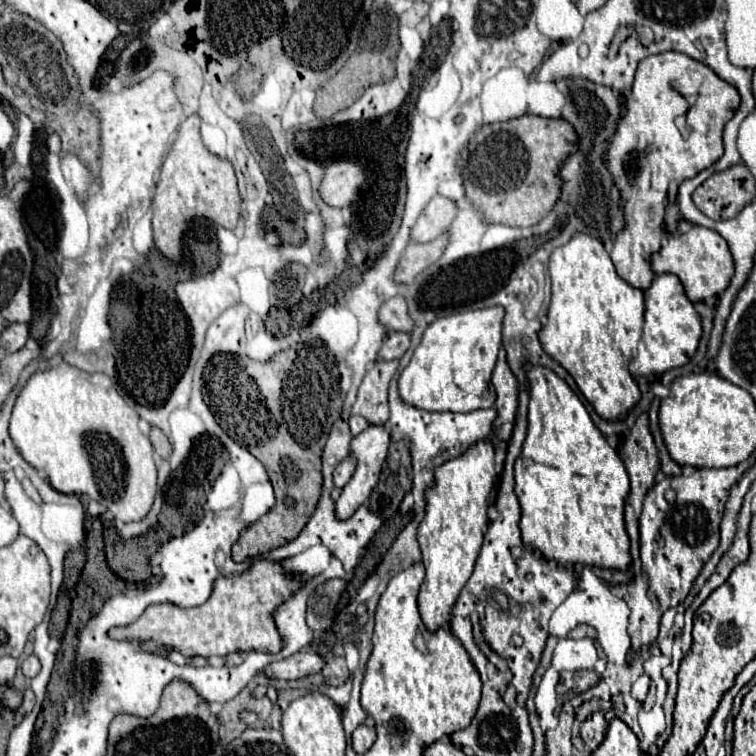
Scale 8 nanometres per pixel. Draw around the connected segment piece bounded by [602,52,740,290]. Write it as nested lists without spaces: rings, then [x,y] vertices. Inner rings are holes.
[[[662,52],[662,54],[654,54],[648,56],[644,60],[640,60],[638,70],[636,70],[636,78],[632,84],[630,94],[624,100],[624,112],[620,114],[620,118],[616,120],[616,128],[614,128],[614,136],[606,148],[606,152],[602,154],[602,160],[610,172],[610,176],[614,178],[614,184],[620,190],[622,196],[622,216],[624,216],[624,228],[620,234],[616,234],[614,248],[610,252],[612,262],[616,266],[616,272],[630,282],[632,286],[646,290],[654,278],[652,270],[650,270],[650,254],[654,254],[656,250],[660,250],[662,244],[662,236],[664,236],[664,208],[666,208],[666,200],[668,200],[668,186],[670,182],[682,184],[684,180],[694,178],[698,172],[706,170],[708,166],[712,166],[722,154],[722,130],[724,124],[734,116],[736,108],[740,104],[740,94],[734,86],[730,86],[728,82],[720,80],[708,66],[704,66],[702,62],[682,54],[682,52]],[[690,94],[698,94],[698,100],[690,105],[687,99]],[[686,114],[688,126],[692,128],[690,138],[682,138],[674,118]]]

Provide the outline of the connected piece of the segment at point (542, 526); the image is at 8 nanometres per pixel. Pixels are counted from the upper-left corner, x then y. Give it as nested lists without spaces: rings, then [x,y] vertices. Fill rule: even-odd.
[[[526,364],[524,366],[526,378],[528,378],[528,388],[530,388],[530,402],[528,402],[528,430],[526,430],[526,440],[522,444],[522,452],[516,458],[514,464],[514,476],[516,476],[516,496],[522,508],[522,516],[520,516],[520,532],[522,532],[522,542],[530,548],[540,550],[548,560],[556,560],[560,564],[584,564],[584,566],[602,566],[602,568],[618,568],[618,570],[626,570],[632,562],[630,558],[630,540],[628,534],[624,530],[624,502],[628,496],[628,472],[624,470],[624,462],[622,458],[616,454],[616,450],[606,442],[604,434],[594,426],[588,410],[584,408],[584,404],[580,402],[580,398],[574,394],[574,390],[560,378],[556,376],[552,370],[548,370],[546,366],[534,366],[534,364]]]

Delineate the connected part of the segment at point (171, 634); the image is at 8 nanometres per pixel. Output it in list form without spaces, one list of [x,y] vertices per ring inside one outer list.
[[[254,560],[240,576],[220,576],[214,580],[210,598],[196,608],[178,608],[174,604],[152,604],[130,626],[112,628],[108,636],[112,640],[156,640],[162,646],[182,652],[184,656],[228,656],[236,650],[260,650],[276,654],[282,648],[282,640],[272,620],[272,612],[288,596],[292,596],[302,582],[294,580],[280,570],[278,562]]]

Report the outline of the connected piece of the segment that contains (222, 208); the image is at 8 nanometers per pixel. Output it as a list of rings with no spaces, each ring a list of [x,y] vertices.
[[[192,114],[180,124],[178,136],[164,158],[156,184],[156,196],[152,200],[154,244],[166,258],[174,262],[182,258],[182,234],[186,230],[186,222],[196,216],[210,218],[220,226],[234,230],[240,220],[240,194],[232,164],[212,154],[204,142],[200,142],[200,116]]]

